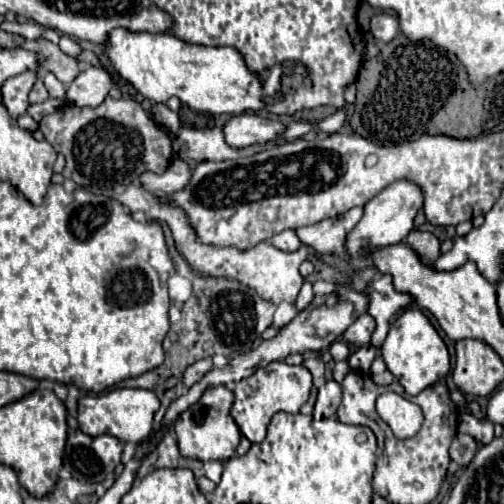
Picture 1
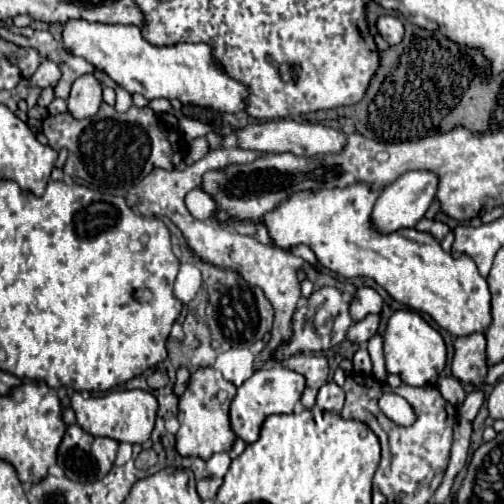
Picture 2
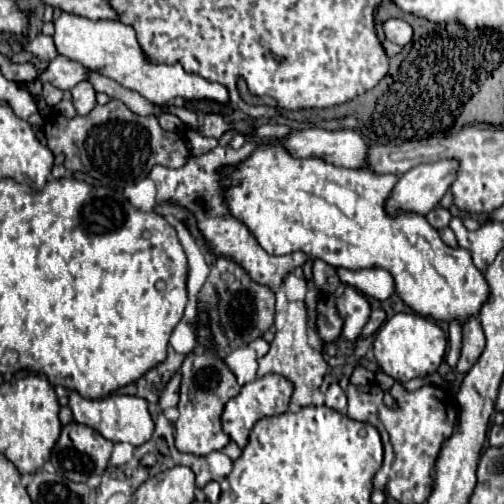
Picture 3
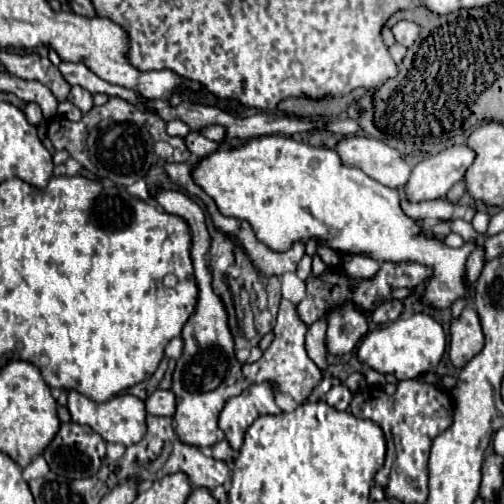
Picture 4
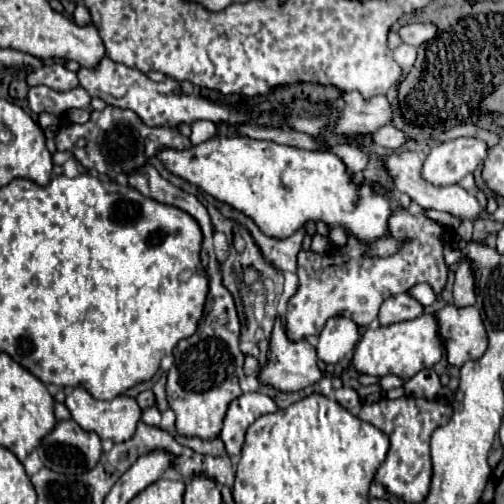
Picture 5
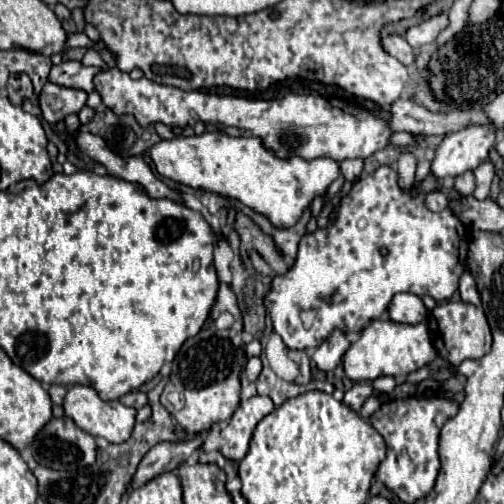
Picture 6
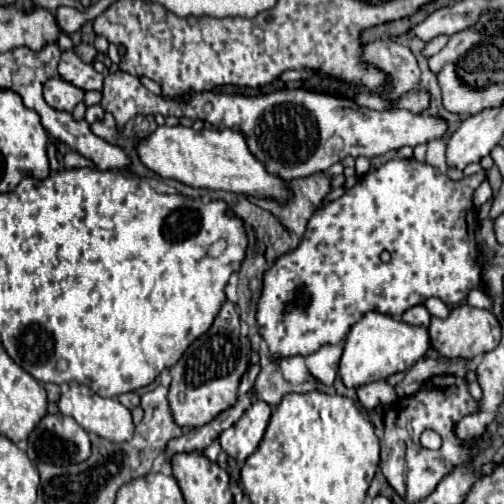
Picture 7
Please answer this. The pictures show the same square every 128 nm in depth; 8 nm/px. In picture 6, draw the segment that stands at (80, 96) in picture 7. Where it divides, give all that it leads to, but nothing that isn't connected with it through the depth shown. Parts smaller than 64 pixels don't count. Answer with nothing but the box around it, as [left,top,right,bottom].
[38,84,88,128]

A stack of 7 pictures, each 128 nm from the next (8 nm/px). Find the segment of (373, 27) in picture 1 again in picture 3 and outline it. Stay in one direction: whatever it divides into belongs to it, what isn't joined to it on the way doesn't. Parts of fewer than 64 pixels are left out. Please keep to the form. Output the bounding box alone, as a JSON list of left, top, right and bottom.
[384,18,412,46]

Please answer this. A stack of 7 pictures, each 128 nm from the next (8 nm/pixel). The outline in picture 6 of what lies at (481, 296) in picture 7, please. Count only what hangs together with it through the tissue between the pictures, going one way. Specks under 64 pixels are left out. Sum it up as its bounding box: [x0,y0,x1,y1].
[460,272,480,306]

